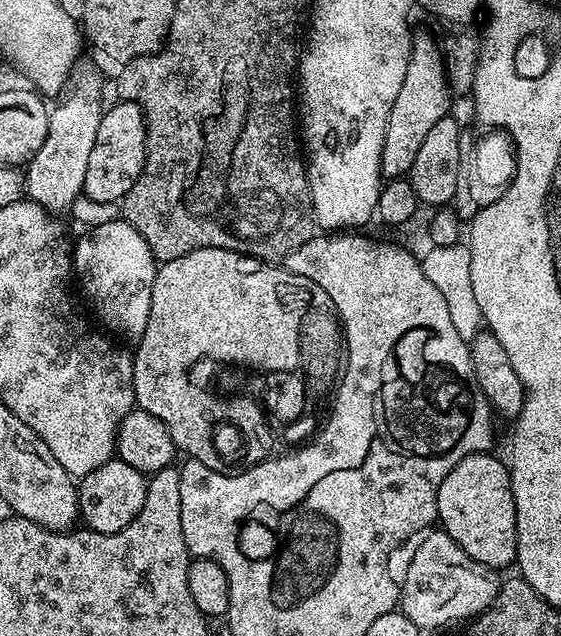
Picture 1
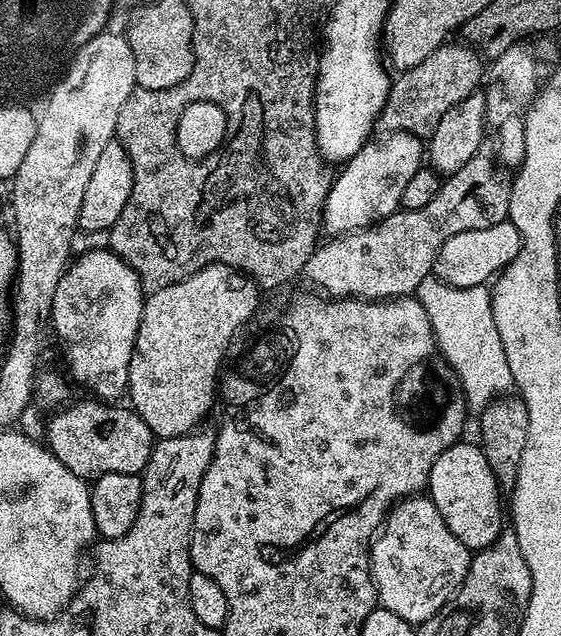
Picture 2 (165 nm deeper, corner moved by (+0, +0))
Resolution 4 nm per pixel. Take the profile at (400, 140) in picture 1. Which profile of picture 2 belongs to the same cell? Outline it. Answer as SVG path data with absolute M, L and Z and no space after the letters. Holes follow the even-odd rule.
M390 132L381 135L381 140L373 139L362 146L358 154L354 154L348 160L343 161L341 172L335 173L332 181L332 189L324 203L324 219L322 228L329 237L345 236L347 232L356 232L359 228L369 228L377 224L390 214L394 214L400 208L402 194L410 183L410 178L418 174L426 160L426 144L421 137L408 132Z

